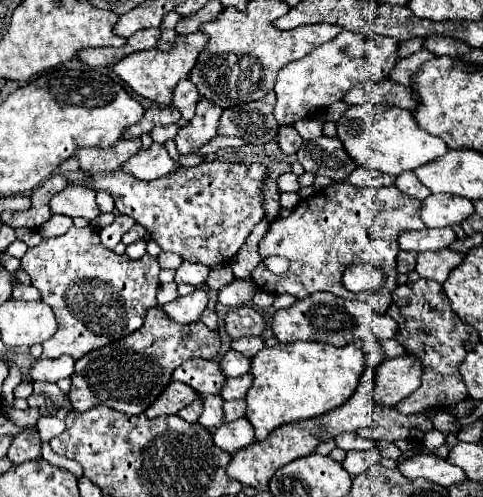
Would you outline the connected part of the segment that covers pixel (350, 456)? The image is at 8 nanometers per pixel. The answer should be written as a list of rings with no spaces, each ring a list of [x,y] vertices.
[[[376,447],[370,451],[348,451],[342,465],[350,473],[350,477],[356,477],[356,475],[364,473],[366,469],[370,469],[372,465],[376,465],[380,459],[382,457],[380,457],[380,451]]]

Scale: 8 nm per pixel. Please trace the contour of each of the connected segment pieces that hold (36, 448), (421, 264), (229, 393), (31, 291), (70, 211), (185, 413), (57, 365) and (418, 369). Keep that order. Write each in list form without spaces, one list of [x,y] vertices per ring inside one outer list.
[[[20,433],[14,437],[8,455],[12,463],[26,463],[40,457],[40,437],[38,433]]]
[[[444,249],[444,251],[426,251],[426,253],[418,253],[418,265],[416,265],[416,273],[424,279],[432,279],[436,283],[444,283],[446,277],[450,275],[452,269],[456,269],[460,263],[464,261],[462,253],[456,253],[452,249]]]
[[[244,373],[240,377],[228,379],[224,383],[224,387],[222,387],[222,399],[226,399],[226,401],[230,401],[230,399],[244,399],[248,389],[250,389],[250,385],[252,385],[252,381],[254,379],[250,377],[250,373]]]
[[[18,285],[12,293],[12,299],[22,299],[22,301],[40,301],[40,293],[32,285]]]
[[[70,185],[50,201],[52,213],[68,215],[68,217],[86,217],[96,219],[100,215],[100,209],[96,205],[96,191],[84,187],[84,185]]]
[[[198,397],[194,403],[190,403],[188,407],[184,407],[182,411],[178,411],[178,415],[180,415],[182,419],[190,421],[190,423],[196,423],[198,417],[200,417],[200,413],[202,413],[202,399],[200,399],[200,397]]]
[[[64,355],[58,359],[38,359],[36,365],[30,369],[30,377],[34,381],[48,381],[48,383],[56,383],[60,379],[72,377],[74,375],[74,359]]]
[[[416,357],[386,359],[374,371],[372,402],[380,406],[395,407],[422,385],[422,363]]]

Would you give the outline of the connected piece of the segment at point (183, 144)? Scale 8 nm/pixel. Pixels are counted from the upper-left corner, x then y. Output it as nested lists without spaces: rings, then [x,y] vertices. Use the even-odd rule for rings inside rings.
[[[202,97],[198,101],[194,119],[186,127],[182,127],[174,139],[180,155],[190,155],[196,149],[204,147],[210,139],[214,139],[218,135],[216,127],[218,127],[220,115],[222,115],[222,109]]]

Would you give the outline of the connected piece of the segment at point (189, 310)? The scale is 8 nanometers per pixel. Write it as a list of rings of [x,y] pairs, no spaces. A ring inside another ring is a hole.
[[[196,289],[194,293],[186,295],[186,297],[178,297],[172,303],[162,305],[162,309],[176,323],[188,325],[188,323],[196,323],[200,319],[206,305],[208,305],[208,293],[204,289]]]

